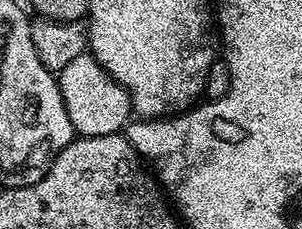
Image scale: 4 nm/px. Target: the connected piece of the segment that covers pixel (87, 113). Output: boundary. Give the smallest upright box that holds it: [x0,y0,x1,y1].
[56,51,131,137]

